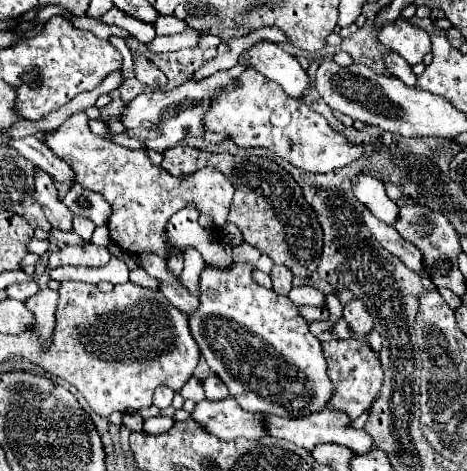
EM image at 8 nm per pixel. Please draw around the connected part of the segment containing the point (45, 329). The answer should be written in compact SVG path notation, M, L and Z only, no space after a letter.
M40 289L36 295L24 301L24 305L36 317L36 329L44 341L50 341L54 329L54 311L56 311L56 291Z

